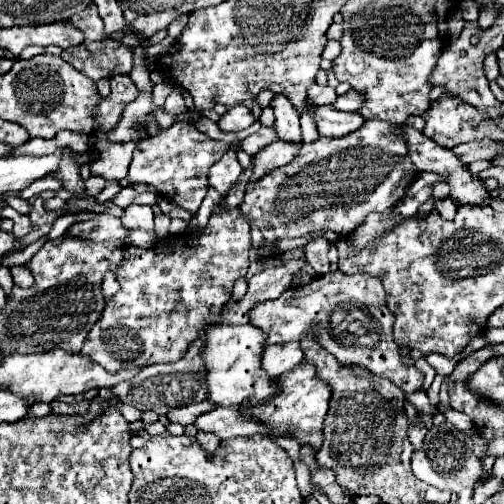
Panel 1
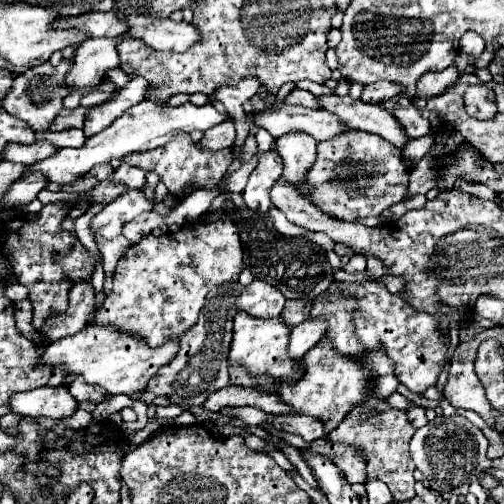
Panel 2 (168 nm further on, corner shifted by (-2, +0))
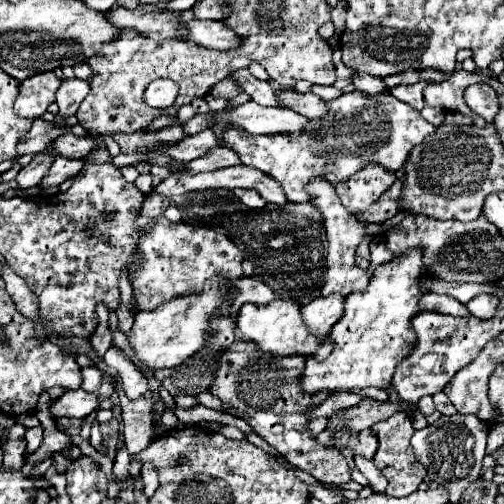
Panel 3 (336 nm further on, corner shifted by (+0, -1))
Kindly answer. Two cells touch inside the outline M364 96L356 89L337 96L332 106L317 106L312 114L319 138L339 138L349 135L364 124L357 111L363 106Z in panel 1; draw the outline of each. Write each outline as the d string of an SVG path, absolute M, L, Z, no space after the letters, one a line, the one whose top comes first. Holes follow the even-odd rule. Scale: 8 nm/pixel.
M350 88L350 91L344 95L337 96L335 103L331 107L344 112L357 112L363 106L364 96L356 89Z
M317 106L312 114L319 138L339 138L349 135L364 124L358 112L344 112L331 106Z

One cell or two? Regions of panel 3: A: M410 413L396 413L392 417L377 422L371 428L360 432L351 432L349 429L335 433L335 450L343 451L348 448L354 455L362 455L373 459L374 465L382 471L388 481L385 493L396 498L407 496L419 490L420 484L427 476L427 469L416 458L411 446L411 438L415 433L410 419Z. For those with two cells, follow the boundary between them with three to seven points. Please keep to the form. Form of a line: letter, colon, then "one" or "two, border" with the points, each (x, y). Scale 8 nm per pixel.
A: two, border (371, 428), (376, 435), (378, 443), (373, 459)

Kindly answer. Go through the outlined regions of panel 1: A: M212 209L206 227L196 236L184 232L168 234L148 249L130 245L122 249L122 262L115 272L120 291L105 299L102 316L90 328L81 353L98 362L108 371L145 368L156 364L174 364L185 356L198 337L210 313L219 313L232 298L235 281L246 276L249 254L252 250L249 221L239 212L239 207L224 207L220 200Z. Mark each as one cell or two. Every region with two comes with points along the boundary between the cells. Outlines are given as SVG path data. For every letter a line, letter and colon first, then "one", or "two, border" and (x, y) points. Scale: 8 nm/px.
A: one

